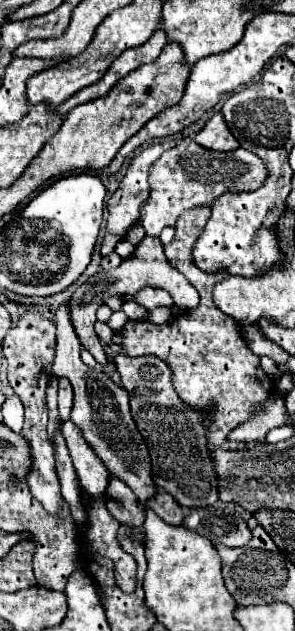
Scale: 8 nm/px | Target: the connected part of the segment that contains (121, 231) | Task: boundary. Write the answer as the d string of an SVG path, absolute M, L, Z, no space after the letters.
M166 140L162 144L154 144L146 150L142 150L140 154L136 154L132 160L130 160L130 166L128 166L128 172L120 182L118 190L112 194L112 198L108 200L108 222L106 222L106 236L102 240L101 254L103 256L110 254L114 250L114 246L126 236L126 232L130 230L130 226L134 222L140 220L140 204L146 200L148 196L148 168L150 164L154 164L154 160L158 160L162 156L162 152L166 152L168 148L172 148L176 142L172 140Z

